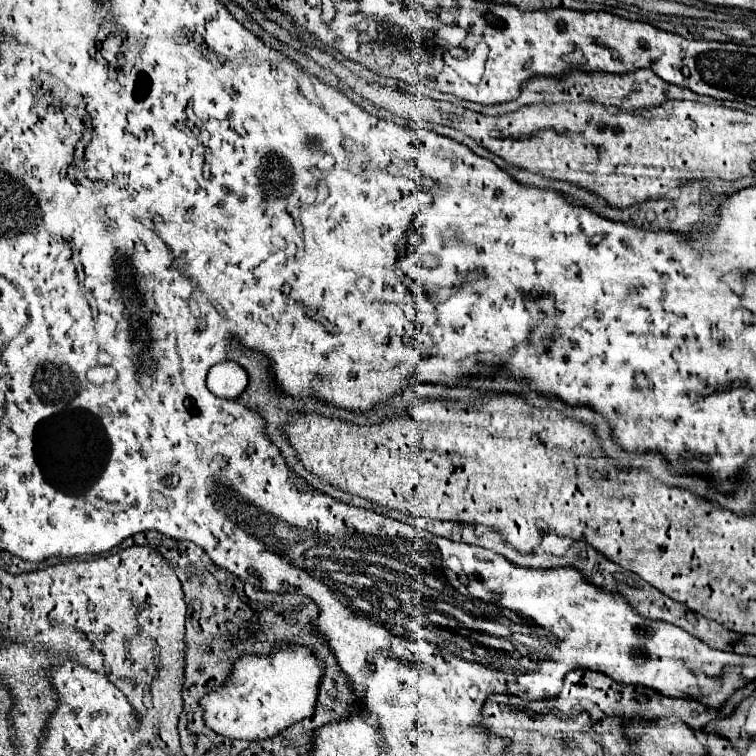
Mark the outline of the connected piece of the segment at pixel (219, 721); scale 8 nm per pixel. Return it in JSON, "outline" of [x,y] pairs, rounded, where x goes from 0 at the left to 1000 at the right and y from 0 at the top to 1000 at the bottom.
{"outline":[[[372,853],[369,861],[364,861],[353,869],[319,869],[311,877],[303,901],[271,922],[271,927],[269,927],[271,956],[290,972],[298,972],[306,978],[343,980],[343,978],[366,972],[372,964],[382,962],[385,956],[393,956],[393,951],[401,951],[403,946],[414,943],[414,930],[419,922],[422,901],[425,901],[425,874],[417,872],[401,856]]]}

